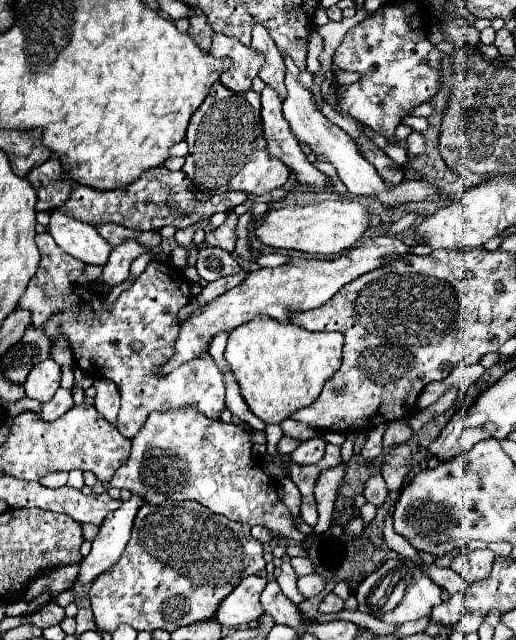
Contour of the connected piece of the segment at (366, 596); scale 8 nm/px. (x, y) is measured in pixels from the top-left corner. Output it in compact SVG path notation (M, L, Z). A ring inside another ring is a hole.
M393 558L361 582L355 598L359 602L359 612L367 612L383 622L403 624L407 620L419 620L429 616L433 606L441 604L441 588L431 582L411 560Z

